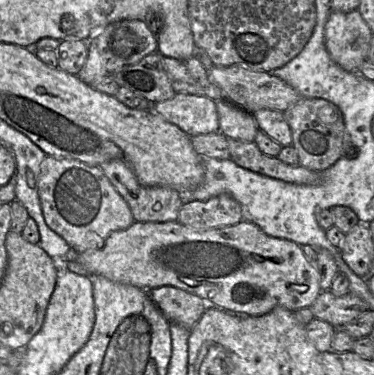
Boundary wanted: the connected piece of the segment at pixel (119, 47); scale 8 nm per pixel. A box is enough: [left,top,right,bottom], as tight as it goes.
[77,19,158,88]

